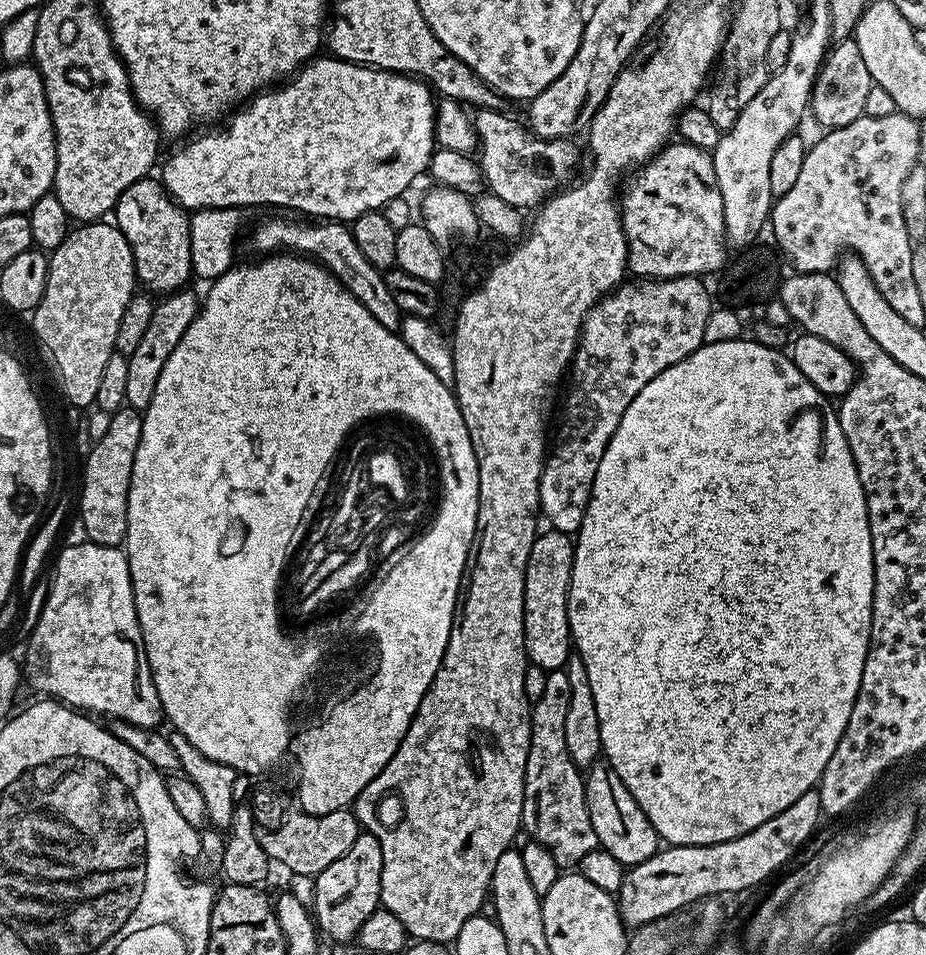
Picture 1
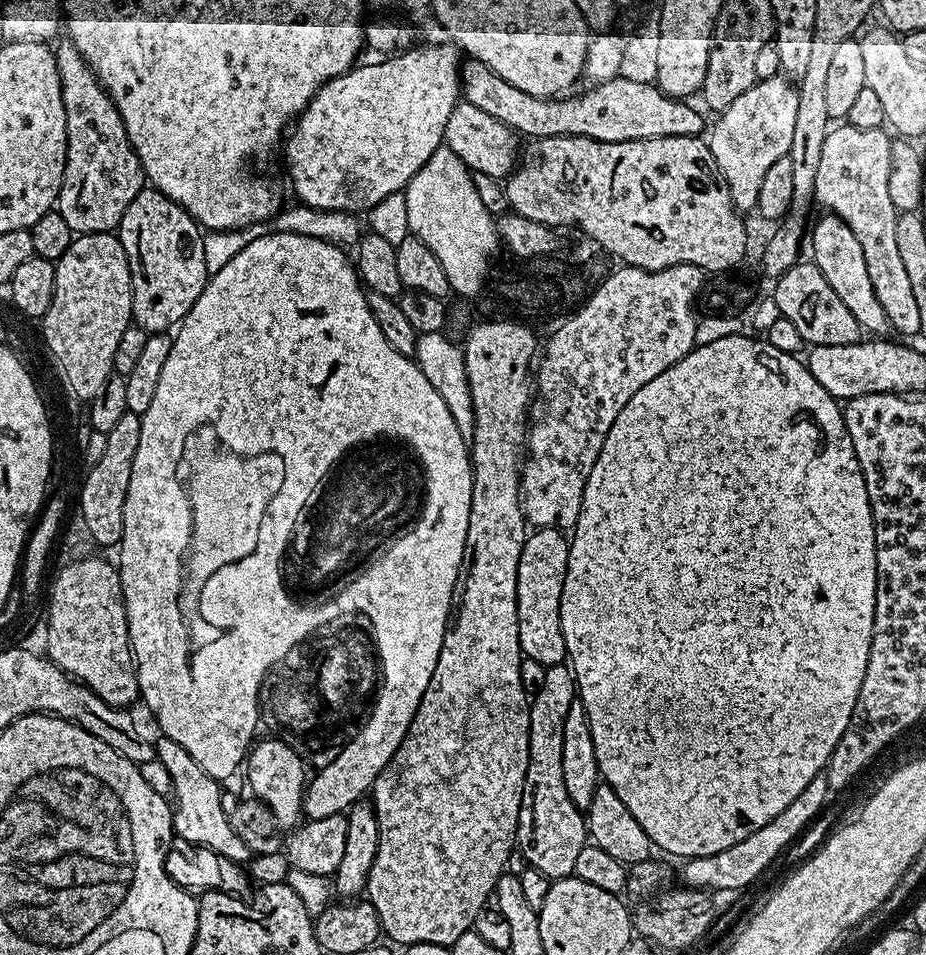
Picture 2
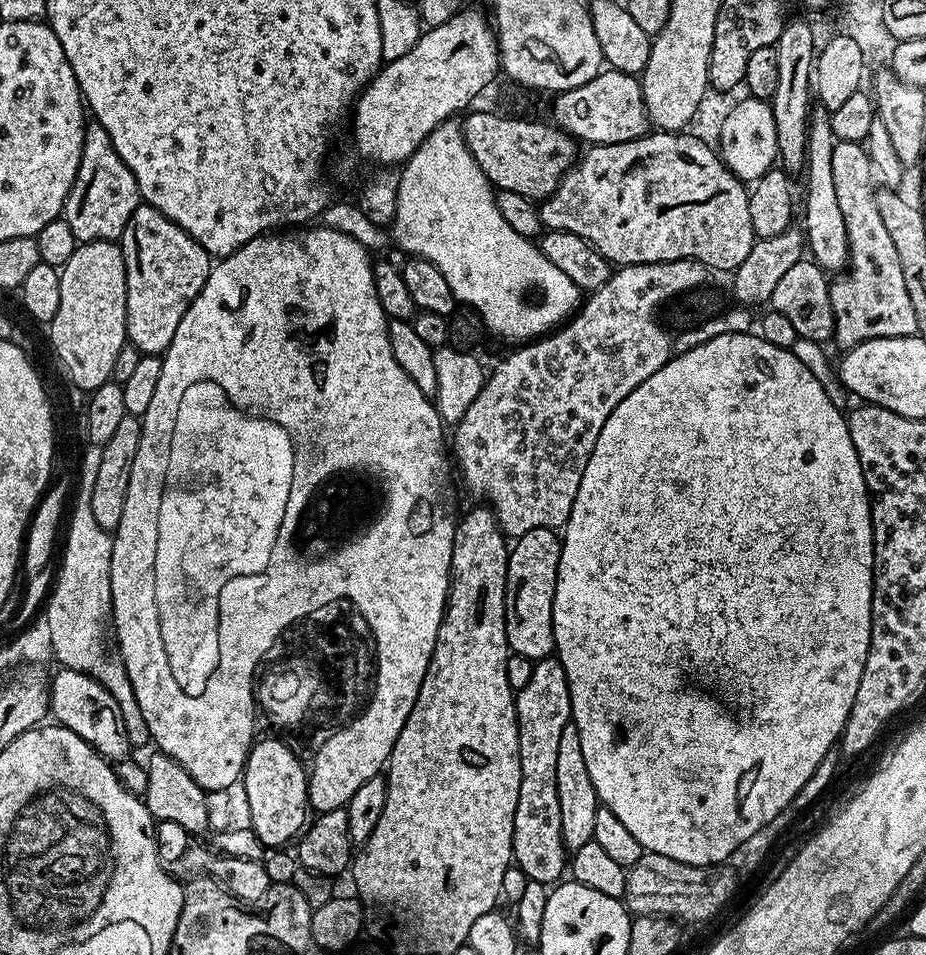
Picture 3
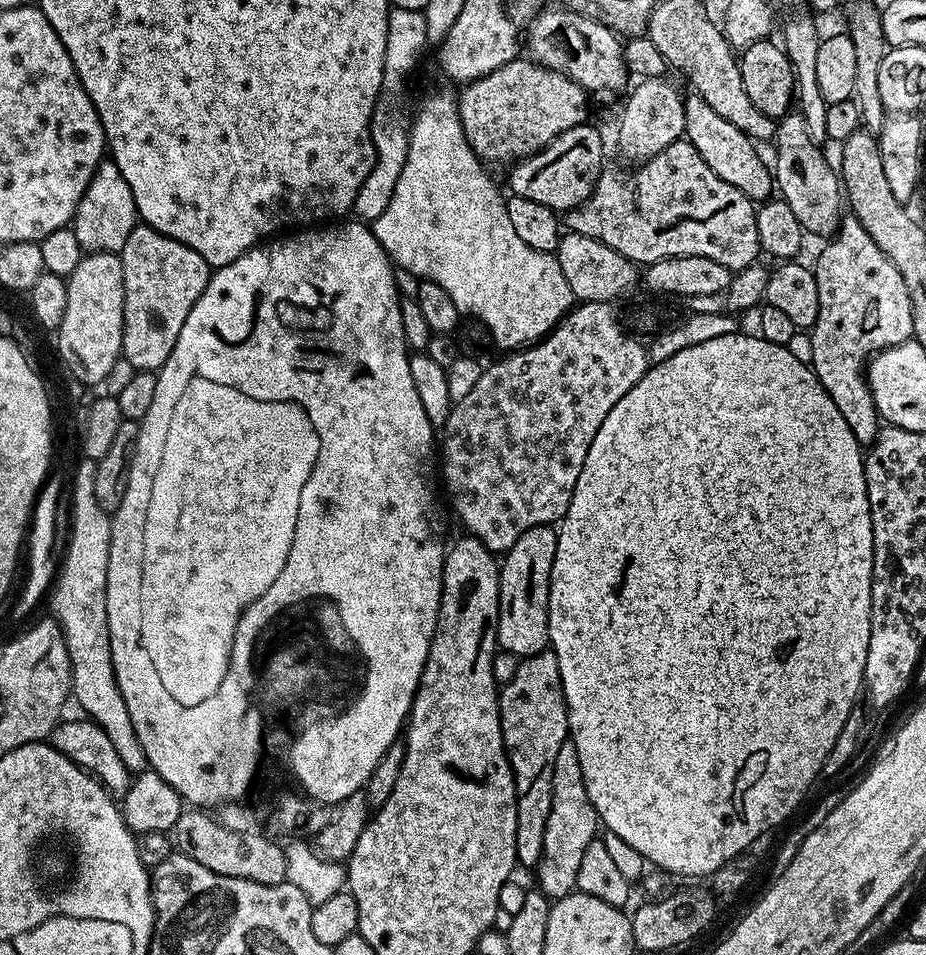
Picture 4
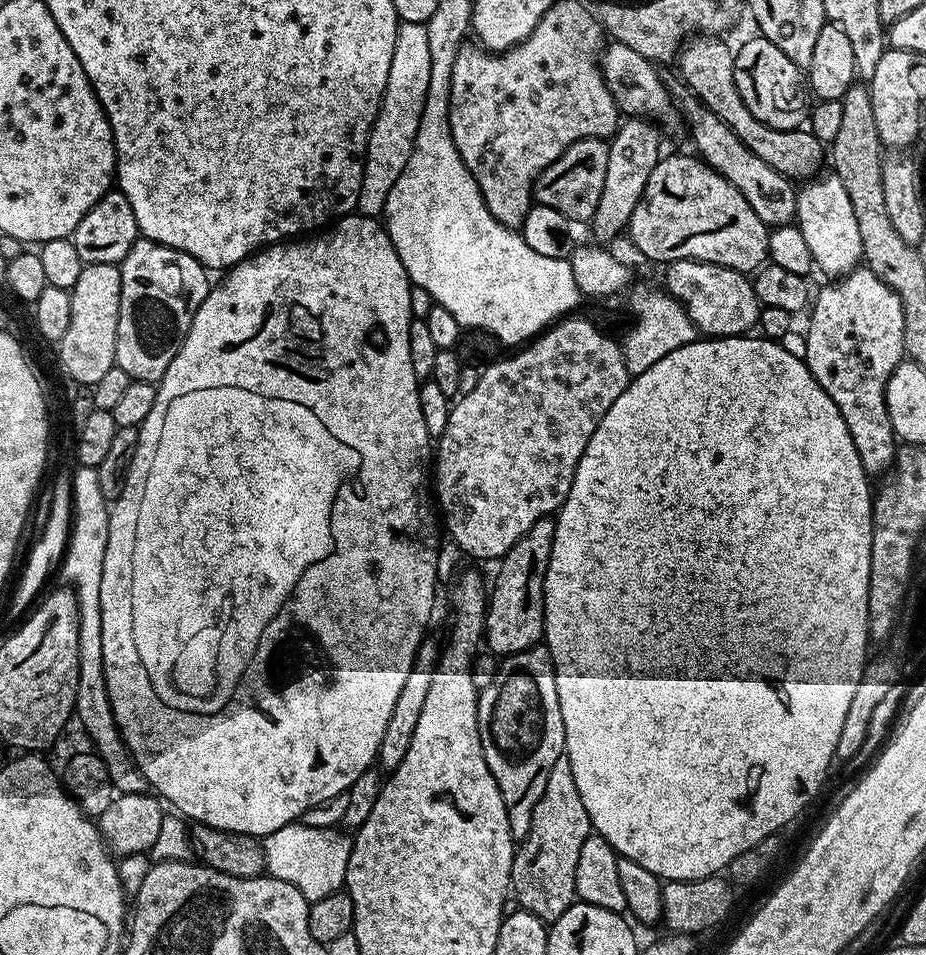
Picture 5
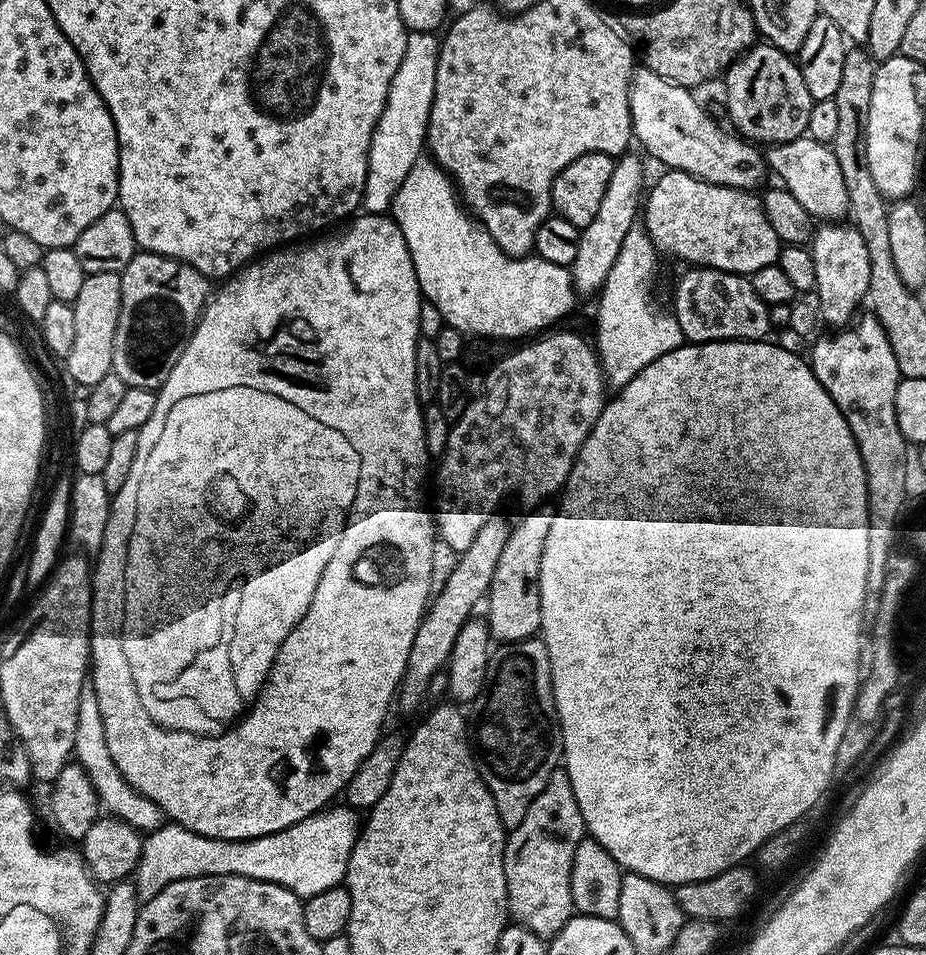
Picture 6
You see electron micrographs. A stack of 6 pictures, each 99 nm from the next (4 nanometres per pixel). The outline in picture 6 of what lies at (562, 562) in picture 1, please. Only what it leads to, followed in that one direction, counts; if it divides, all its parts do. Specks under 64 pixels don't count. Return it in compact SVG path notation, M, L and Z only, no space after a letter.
M536 506L520 521L512 524L510 538L498 557L498 567L486 597L488 616L486 623L491 639L509 644L519 640L533 639L540 632L540 571L542 570L542 550L546 550L546 537L550 535L550 525L554 523L556 508Z

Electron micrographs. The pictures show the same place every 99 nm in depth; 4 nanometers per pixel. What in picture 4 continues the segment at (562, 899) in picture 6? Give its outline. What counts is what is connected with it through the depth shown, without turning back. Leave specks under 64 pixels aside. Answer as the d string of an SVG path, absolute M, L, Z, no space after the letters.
M569 738L562 742L562 750L558 750L558 758L554 758L554 774L552 775L552 801L550 802L550 818L546 818L546 838L542 842L542 858L534 869L539 891L555 902L571 892L576 891L578 882L578 865L582 862L582 854L592 840L597 839L598 821L596 811L590 802L590 794L586 794L586 786L582 782L582 766L578 763L578 750L574 750L574 742Z

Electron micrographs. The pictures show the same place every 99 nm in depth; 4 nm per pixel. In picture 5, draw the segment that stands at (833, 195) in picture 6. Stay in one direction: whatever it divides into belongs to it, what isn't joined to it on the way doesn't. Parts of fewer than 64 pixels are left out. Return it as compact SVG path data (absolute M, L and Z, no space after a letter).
M700 34L695 38L689 39L681 47L678 53L678 75L685 84L688 85L688 91L696 97L700 103L706 105L712 113L742 142L751 152L758 154L762 162L774 166L774 170L781 172L783 176L797 178L812 178L821 171L820 168L826 164L826 148L820 143L820 140L810 130L803 127L794 130L774 130L774 126L766 126L766 122L758 122L750 110L746 110L746 102L738 94L738 86L734 86L734 62L732 61L734 52L730 47L723 44L723 39L713 38L708 34Z

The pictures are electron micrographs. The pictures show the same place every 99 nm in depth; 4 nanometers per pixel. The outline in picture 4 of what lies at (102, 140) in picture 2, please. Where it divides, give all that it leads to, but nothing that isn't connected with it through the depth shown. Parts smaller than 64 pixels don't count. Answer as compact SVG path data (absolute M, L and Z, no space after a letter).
M112 159L101 160L94 170L94 178L90 178L90 186L86 186L86 194L76 207L76 215L70 225L76 233L78 242L89 252L120 253L126 246L126 238L130 238L130 230L134 230L138 223L134 194L130 194L130 186L126 178L122 178L122 170Z

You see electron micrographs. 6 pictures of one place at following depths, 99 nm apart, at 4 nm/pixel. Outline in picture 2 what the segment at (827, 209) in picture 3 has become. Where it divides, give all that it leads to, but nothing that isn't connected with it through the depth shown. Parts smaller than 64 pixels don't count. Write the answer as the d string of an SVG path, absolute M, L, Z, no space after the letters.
M824 214L813 228L811 225L810 248L811 244L811 263L816 264L818 270L822 270L826 282L830 282L834 294L842 298L846 310L854 314L861 329L876 338L887 337L890 325L886 318L886 310L882 310L882 302L878 302L878 294L874 294L874 282L870 280L870 266L866 266L866 254L862 254L862 242L858 242L854 230L850 230L850 226L846 226L846 222L840 216Z

